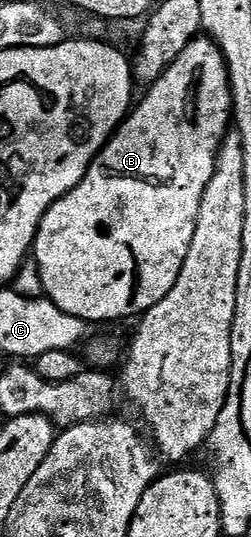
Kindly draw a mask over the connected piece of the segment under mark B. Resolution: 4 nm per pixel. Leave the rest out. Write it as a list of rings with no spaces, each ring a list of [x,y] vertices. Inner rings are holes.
[[[209,37],[198,40],[197,45],[186,47],[165,69],[165,73],[155,83],[146,88],[147,96],[134,104],[127,118],[115,128],[114,135],[95,156],[89,165],[85,177],[65,197],[61,197],[47,210],[41,221],[39,231],[35,235],[33,258],[40,266],[40,277],[46,298],[50,299],[65,313],[75,318],[83,319],[88,325],[107,323],[110,319],[127,319],[130,315],[142,316],[157,301],[164,299],[173,289],[177,277],[181,273],[181,265],[185,265],[185,257],[189,254],[189,245],[193,245],[193,229],[197,221],[197,213],[201,209],[201,197],[205,193],[205,185],[209,185],[209,177],[215,172],[215,157],[223,138],[229,134],[233,123],[233,108],[231,106],[231,82],[227,76],[227,63],[223,59],[211,59],[211,46],[215,42]]]

